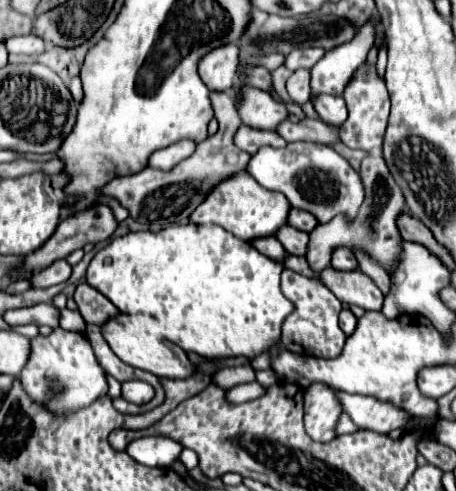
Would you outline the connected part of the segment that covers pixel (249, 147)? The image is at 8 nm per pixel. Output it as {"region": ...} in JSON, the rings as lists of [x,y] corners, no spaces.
{"region":[[[240,125],[236,137],[234,137],[234,143],[236,147],[240,147],[242,151],[254,155],[260,147],[284,147],[286,141],[276,135],[274,131],[260,131],[260,129],[252,129],[252,127],[246,127],[246,125]]]}

